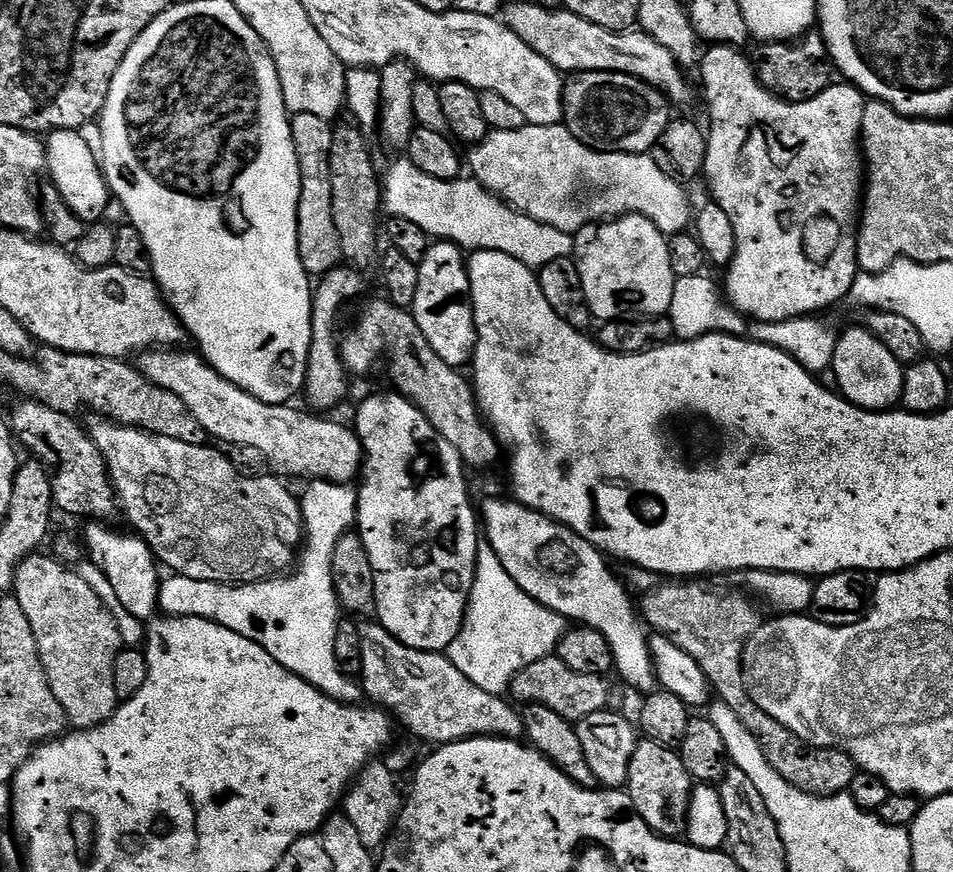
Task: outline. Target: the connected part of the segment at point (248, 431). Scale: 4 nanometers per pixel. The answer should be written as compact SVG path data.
M145 350L139 353L140 372L154 386L170 390L182 398L186 410L198 418L198 426L221 445L237 444L253 448L264 455L277 477L301 476L304 482L329 480L335 484L352 484L361 475L364 450L355 431L332 420L319 420L311 411L296 413L288 404L267 404L234 386L214 371L203 356L184 350Z

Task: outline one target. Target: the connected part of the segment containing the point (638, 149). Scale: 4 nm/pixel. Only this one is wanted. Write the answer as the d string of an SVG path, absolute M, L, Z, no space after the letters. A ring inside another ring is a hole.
M577 72L564 86L564 127L574 134L574 138L583 140L596 152L625 152L642 156L651 153L652 147L662 138L662 130L674 119L674 108L669 99L637 76L618 74L617 72Z

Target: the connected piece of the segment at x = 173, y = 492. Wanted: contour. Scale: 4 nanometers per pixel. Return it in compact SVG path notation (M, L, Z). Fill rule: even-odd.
M107 418L93 419L92 428L90 427L90 439L94 446L104 455L104 461L108 467L108 476L112 480L112 488L116 491L119 511L124 512L124 516L133 524L135 531L141 540L147 542L152 550L152 555L161 565L164 564L175 575L185 576L186 578L198 578L206 582L218 582L219 584L257 584L259 580L273 579L274 574L280 574L293 563L294 549L301 543L302 521L300 518L300 501L287 488L283 479L275 475L268 476L243 476L242 473L236 472L236 468L219 452L221 449L208 448L207 443L191 444L182 442L174 438L157 436L156 433L147 431L142 428L127 428L124 424L113 424Z

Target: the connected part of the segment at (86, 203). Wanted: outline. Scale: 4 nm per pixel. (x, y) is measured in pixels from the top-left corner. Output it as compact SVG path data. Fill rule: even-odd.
M58 130L49 132L46 136L46 172L50 177L50 182L66 198L66 206L78 218L85 222L100 222L105 219L104 211L110 204L110 193L108 182L104 179L102 165L98 159L97 153L82 142L79 131L76 130Z

